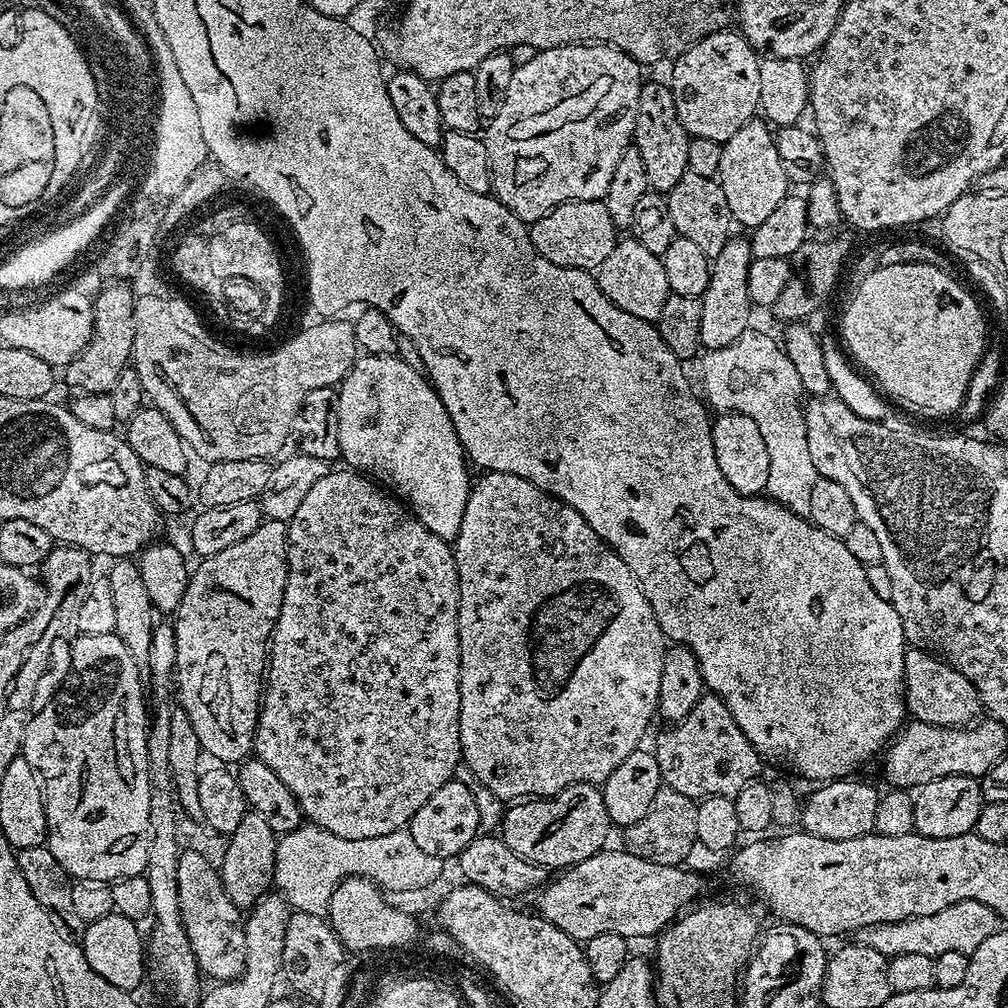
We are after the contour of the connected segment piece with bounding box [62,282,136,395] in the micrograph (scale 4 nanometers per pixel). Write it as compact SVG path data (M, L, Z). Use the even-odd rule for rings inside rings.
M112 282L104 287L106 288L93 299L95 326L92 328L91 340L71 363L65 365L64 376L62 372L62 380L70 386L76 386L76 390L85 395L107 395L132 357L136 297L133 287L124 282Z

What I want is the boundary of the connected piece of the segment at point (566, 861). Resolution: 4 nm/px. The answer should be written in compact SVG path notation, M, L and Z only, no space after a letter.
M571 784L556 796L528 798L505 807L504 821L500 824L498 832L506 846L510 846L510 850L514 850L514 854L518 854L523 860L538 864L545 870L563 870L578 862L586 862L586 858L605 851L608 828L610 829L610 821L606 814L603 791L595 784Z

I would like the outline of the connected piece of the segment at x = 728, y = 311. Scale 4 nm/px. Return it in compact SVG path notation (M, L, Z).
M733 236L726 242L722 252L711 259L710 285L700 297L702 306L701 329L699 330L700 343L705 349L720 349L737 341L744 332L749 331L750 316L754 311L754 305L749 298L749 266L752 265L754 257L750 241L747 237L739 238Z

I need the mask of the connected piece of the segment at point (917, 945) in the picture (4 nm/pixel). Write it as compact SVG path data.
M967 900L954 906L946 906L938 914L915 916L913 920L899 920L893 924L876 924L862 932L863 943L869 944L886 957L898 954L926 954L935 958L938 954L947 954L949 950L972 953L990 938L990 934L1000 931L1002 917L990 906L982 902Z

